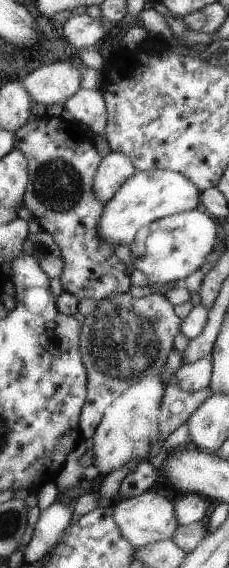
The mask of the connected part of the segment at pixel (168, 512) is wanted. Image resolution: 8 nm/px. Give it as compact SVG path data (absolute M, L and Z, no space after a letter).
M148 490L140 496L124 498L122 502L113 505L114 520L122 536L134 546L134 549L142 548L149 543L172 540L172 536L180 526L176 520L175 510L175 504L154 490Z

